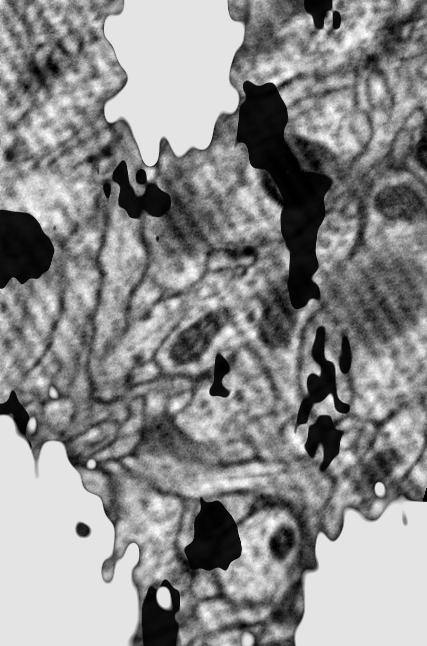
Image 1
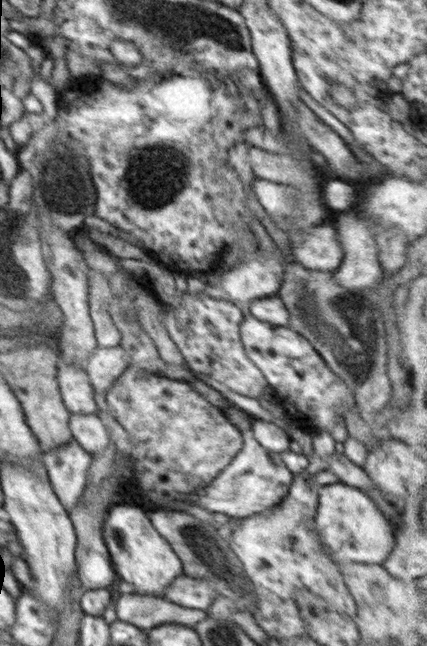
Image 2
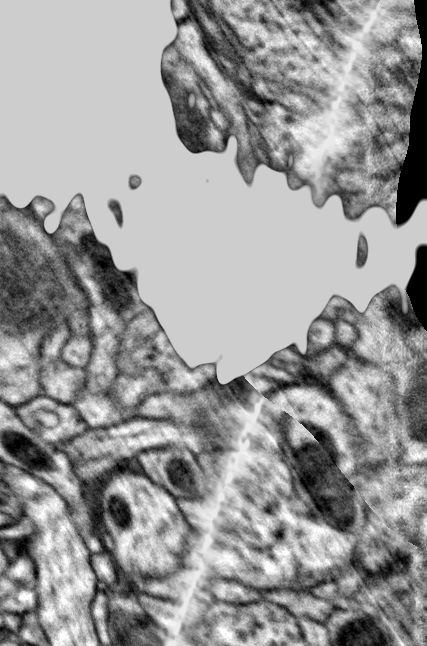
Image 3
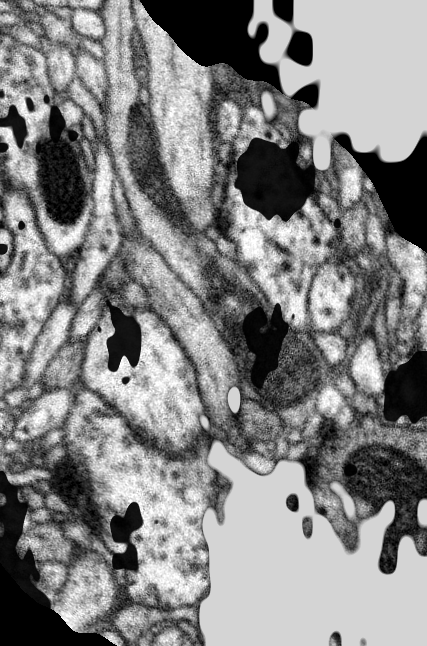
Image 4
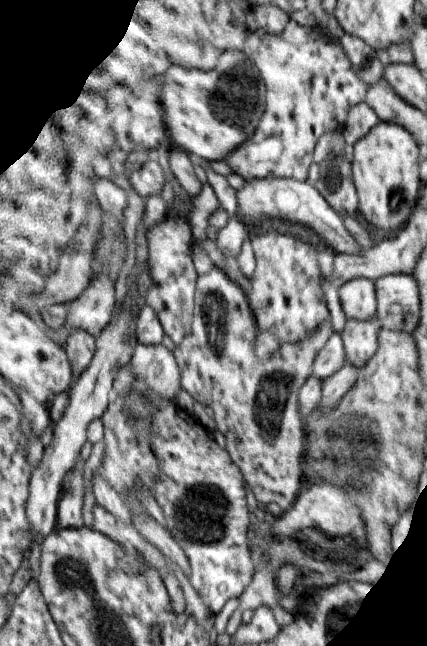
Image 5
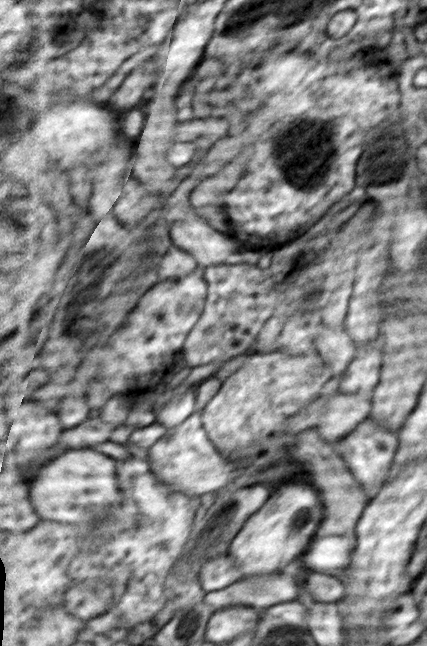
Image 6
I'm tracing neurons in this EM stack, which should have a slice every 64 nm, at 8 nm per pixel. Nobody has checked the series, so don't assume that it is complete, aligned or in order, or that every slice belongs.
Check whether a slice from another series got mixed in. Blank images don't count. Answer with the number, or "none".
4

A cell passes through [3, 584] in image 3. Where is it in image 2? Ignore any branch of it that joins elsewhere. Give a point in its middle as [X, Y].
[35, 626]

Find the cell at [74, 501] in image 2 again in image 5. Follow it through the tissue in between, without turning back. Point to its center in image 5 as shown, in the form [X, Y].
[398, 302]

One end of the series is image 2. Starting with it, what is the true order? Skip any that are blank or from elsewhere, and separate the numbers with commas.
2, 6, 5, 1, 3

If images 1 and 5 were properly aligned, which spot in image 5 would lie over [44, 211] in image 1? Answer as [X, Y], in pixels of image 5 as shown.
[34, 345]

